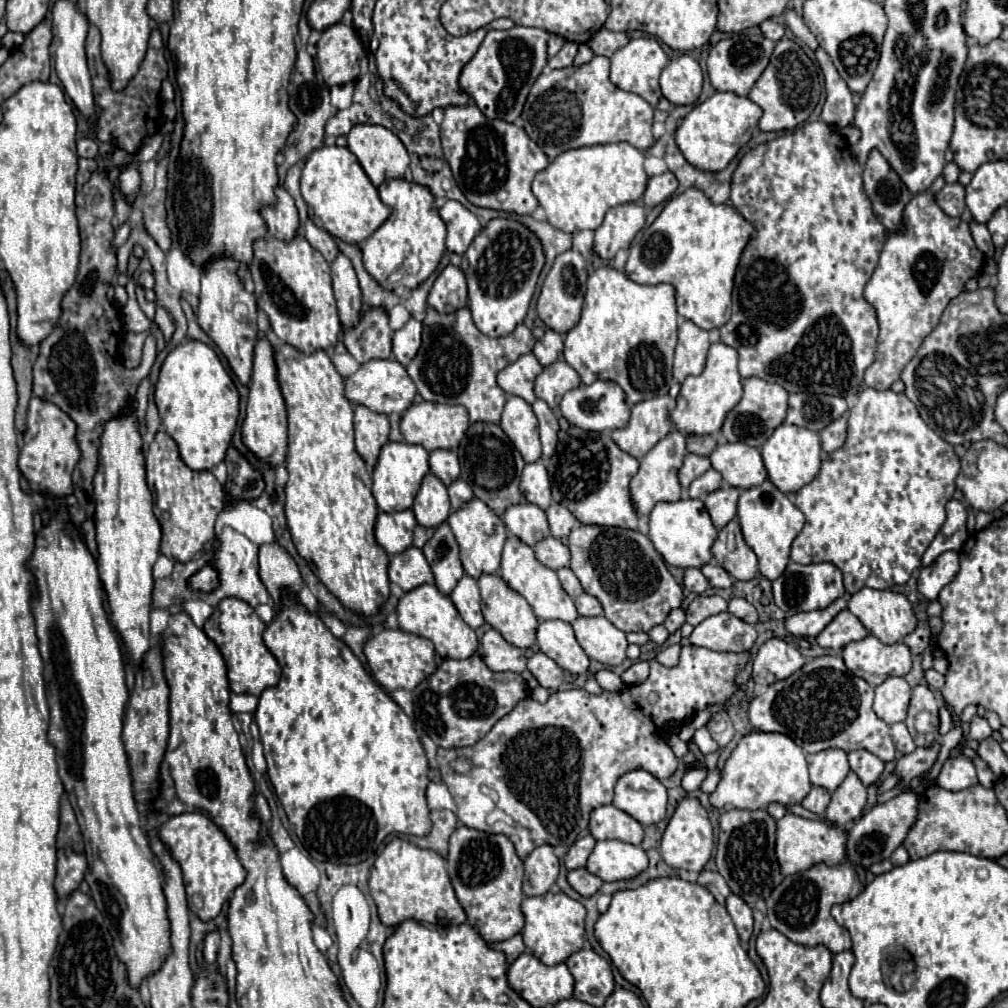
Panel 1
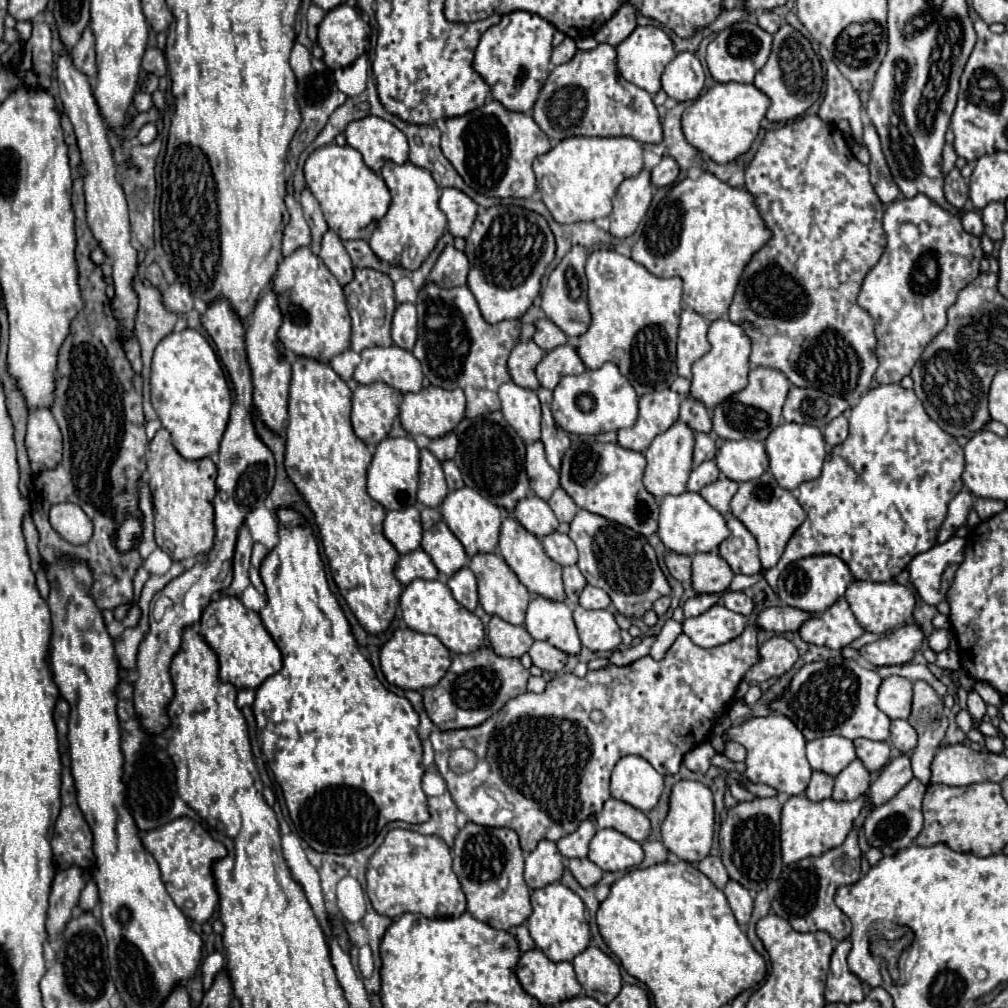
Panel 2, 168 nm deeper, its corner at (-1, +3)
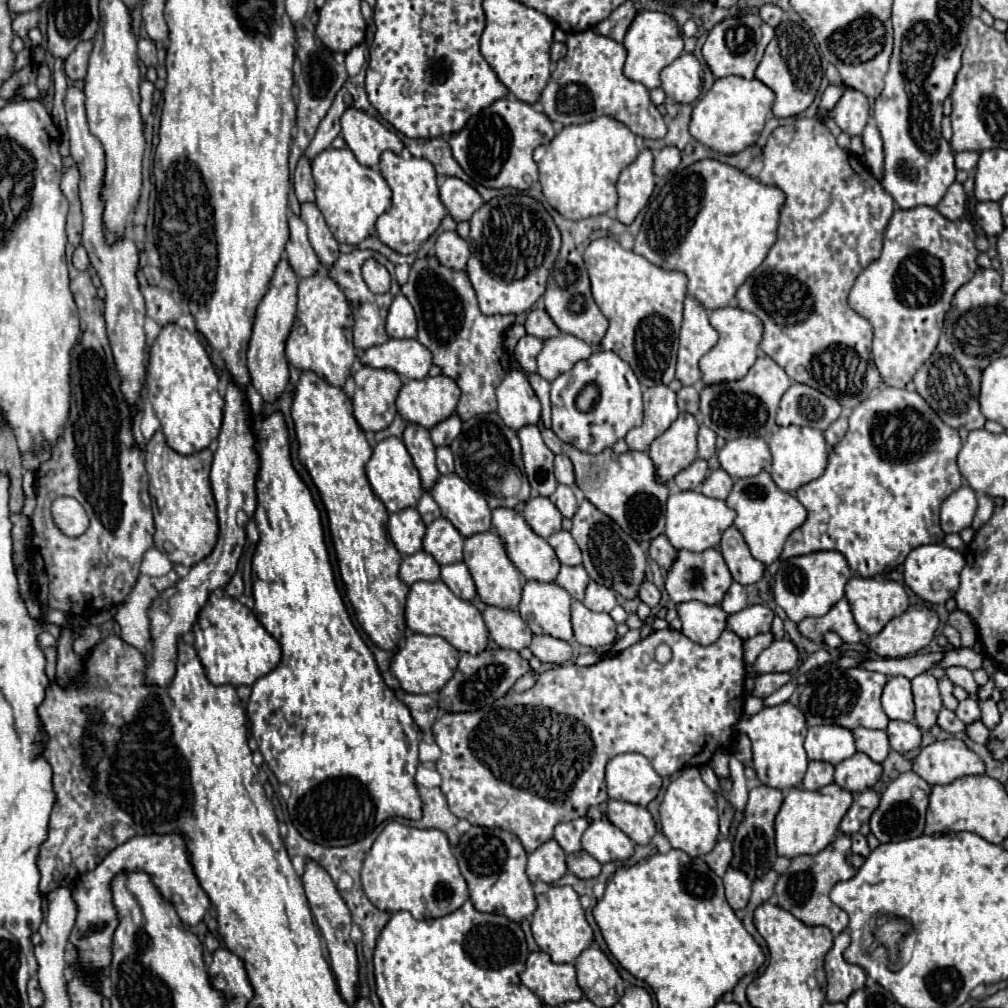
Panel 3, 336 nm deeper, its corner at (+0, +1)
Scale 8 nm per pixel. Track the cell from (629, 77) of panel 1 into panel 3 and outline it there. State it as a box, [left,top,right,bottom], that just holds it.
[623,10,683,90]

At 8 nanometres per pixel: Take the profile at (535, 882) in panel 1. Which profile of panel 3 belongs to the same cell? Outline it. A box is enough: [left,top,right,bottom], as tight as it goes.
[527,840,567,884]

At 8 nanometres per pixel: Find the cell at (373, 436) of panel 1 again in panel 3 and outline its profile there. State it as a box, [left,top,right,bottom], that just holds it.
[353,366,403,432]

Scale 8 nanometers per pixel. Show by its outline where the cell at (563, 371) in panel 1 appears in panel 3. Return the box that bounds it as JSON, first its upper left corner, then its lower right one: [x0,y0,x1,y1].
[537,334,591,382]

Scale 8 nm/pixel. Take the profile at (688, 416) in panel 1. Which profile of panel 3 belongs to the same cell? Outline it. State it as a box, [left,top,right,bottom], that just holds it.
[699,306,763,386]

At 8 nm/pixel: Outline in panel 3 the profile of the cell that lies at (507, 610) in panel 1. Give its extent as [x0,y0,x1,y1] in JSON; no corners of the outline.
[463,530,521,608]

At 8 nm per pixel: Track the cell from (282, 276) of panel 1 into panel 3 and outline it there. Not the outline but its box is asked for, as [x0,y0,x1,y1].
[287,274,355,388]

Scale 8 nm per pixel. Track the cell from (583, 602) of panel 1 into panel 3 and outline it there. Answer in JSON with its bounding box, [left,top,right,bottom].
[583,582,617,612]

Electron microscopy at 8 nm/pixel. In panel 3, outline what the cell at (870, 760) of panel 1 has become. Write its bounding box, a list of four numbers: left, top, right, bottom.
[853,728,889,762]

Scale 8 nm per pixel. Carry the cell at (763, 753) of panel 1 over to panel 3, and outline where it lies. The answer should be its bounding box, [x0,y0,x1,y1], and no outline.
[737,702,809,790]

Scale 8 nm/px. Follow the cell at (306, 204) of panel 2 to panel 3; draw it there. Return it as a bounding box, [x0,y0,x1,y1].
[293,156,315,202]

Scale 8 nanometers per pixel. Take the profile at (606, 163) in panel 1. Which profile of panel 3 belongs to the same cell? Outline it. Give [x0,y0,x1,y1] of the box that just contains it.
[533,116,656,220]

